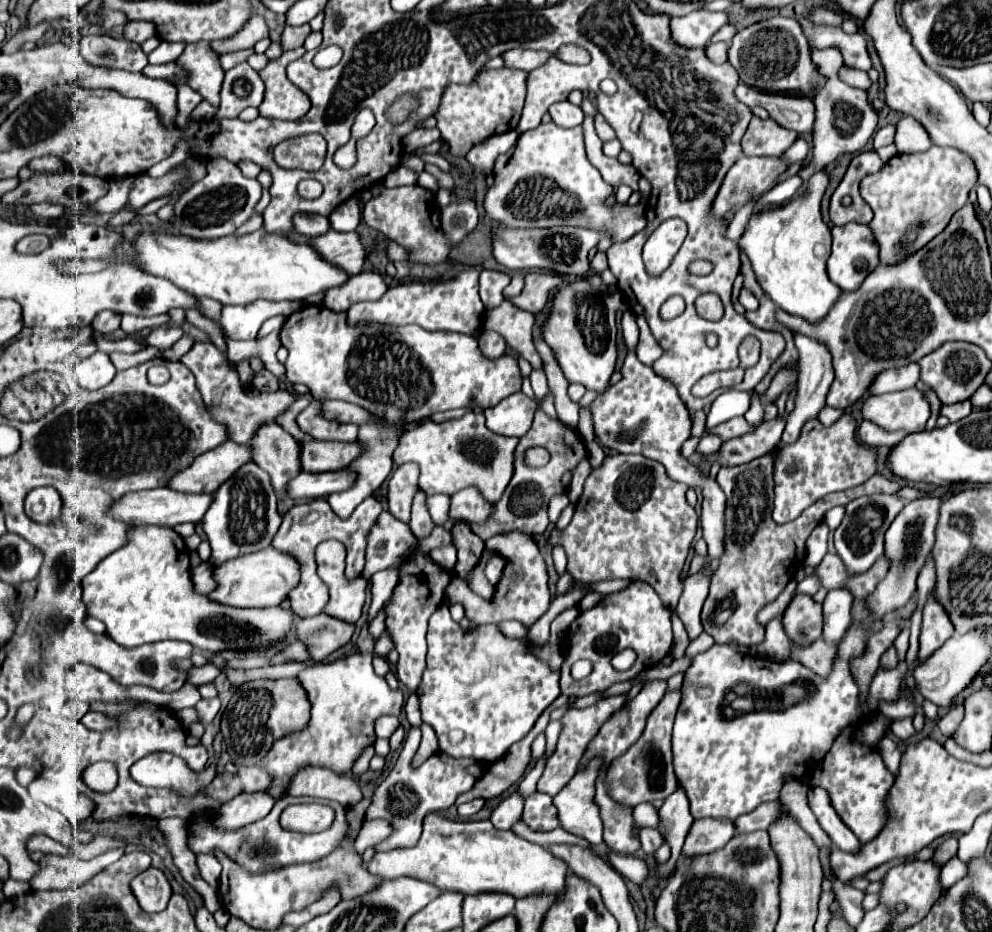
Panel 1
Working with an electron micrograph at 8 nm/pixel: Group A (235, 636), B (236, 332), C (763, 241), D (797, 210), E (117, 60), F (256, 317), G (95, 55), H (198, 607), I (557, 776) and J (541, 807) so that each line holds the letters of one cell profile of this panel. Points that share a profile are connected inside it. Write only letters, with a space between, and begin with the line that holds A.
A H
B F
C D
E G
I
J

